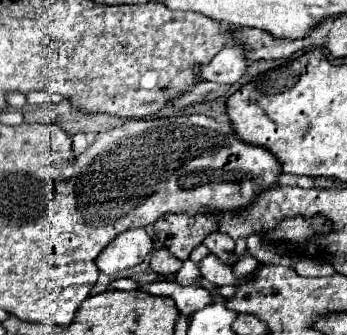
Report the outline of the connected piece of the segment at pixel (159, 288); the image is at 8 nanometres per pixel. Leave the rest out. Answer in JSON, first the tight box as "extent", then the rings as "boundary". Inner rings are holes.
{"extent":[140,281,208,319],"boundary":[[[160,281],[160,283],[142,283],[140,289],[144,289],[146,293],[154,293],[154,295],[170,295],[186,319],[204,308],[204,303],[208,303],[208,291],[198,285],[184,287],[178,283]]]}

